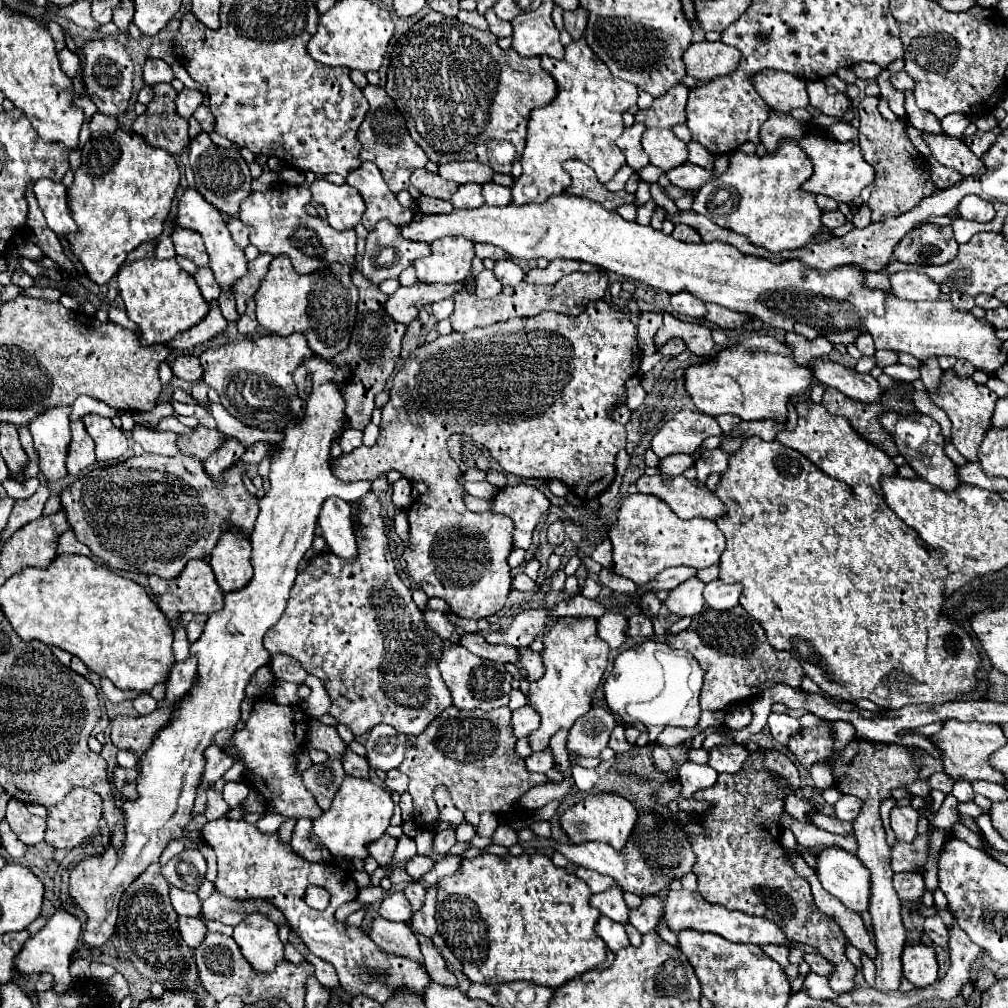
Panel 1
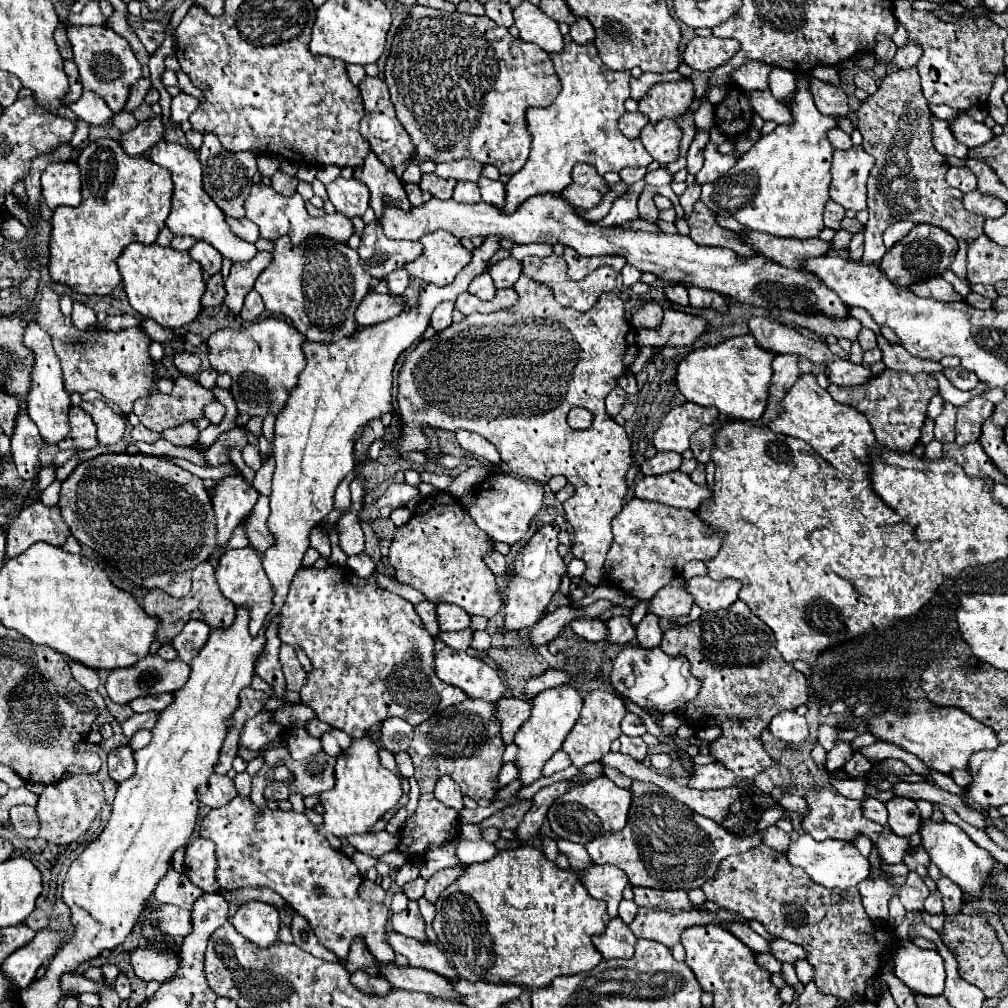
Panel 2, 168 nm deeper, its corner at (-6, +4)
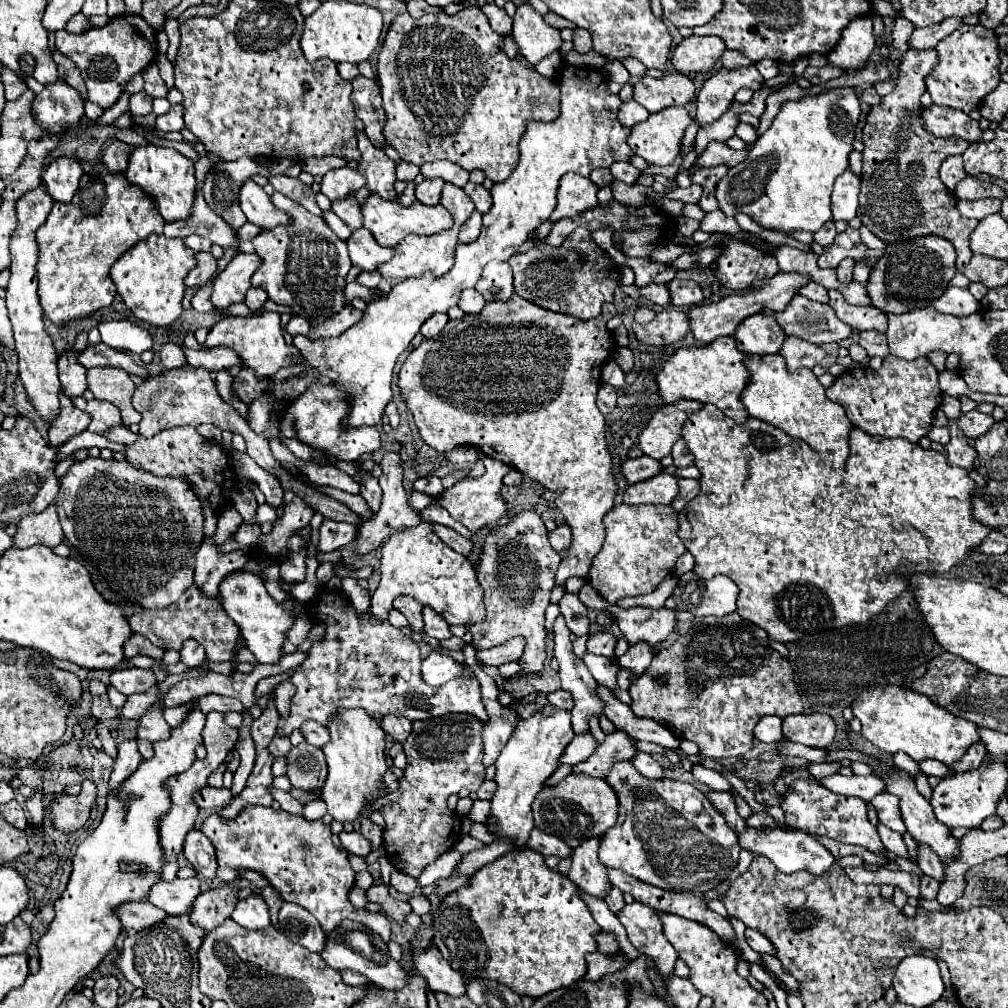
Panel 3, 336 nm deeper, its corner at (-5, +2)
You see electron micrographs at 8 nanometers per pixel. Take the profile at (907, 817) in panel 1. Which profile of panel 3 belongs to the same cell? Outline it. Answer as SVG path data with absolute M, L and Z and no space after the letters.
M880 793L872 799L872 805L878 811L878 819L880 823L884 823L886 827L890 827L892 831L904 835L906 833L906 825L902 821L902 813L900 813L900 803L898 797L892 793Z

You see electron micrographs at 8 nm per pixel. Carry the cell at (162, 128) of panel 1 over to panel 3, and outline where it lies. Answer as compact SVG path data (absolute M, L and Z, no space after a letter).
M114 139L114 141L108 145L108 149L104 151L102 161L104 161L106 165L110 165L112 171L124 171L124 167L128 165L128 159L130 159L130 155L132 155L134 149L136 149L136 147Z

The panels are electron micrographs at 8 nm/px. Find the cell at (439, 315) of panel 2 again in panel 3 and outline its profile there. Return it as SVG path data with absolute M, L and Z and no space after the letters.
M434 313L434 315L422 325L420 333L422 333L424 337L436 337L436 335L444 329L446 323L448 323L448 315L446 315L446 313Z

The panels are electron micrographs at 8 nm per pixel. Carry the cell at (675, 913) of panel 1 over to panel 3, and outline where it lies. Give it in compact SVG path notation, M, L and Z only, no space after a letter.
M634 901L622 909L622 915L618 915L618 919L626 927L628 939L636 951L650 955L658 963L660 973L670 975L678 957L672 955L672 943L662 933L658 911Z

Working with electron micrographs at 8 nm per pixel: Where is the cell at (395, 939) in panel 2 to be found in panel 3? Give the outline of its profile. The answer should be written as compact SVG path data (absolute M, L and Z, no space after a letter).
M430 945L422 953L414 953L412 963L434 993L444 991L452 997L460 997L466 993L462 975L450 967L450 963L440 955L440 951L434 945Z

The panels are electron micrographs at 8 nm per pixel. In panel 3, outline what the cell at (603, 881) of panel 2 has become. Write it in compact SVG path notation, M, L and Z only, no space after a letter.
M590 839L574 849L568 877L588 895L606 899L612 883L608 877L608 869L598 861L598 839Z

